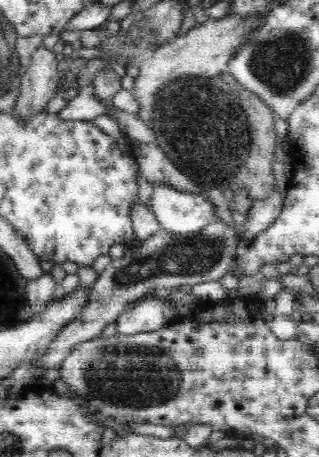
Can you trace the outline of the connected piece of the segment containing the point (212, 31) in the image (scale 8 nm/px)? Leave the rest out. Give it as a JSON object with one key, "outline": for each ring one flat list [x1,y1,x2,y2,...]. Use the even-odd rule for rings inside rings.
{"outline":[[225,16,220,20,208,20,196,25,183,36,175,37,172,41,161,46,146,60,140,62,139,74,134,78,132,94,135,102,140,105,140,114,136,115,149,125,154,114,157,94,172,81,182,76,216,76,226,71,228,62,243,48,249,35,256,26,261,24,257,16]]}

